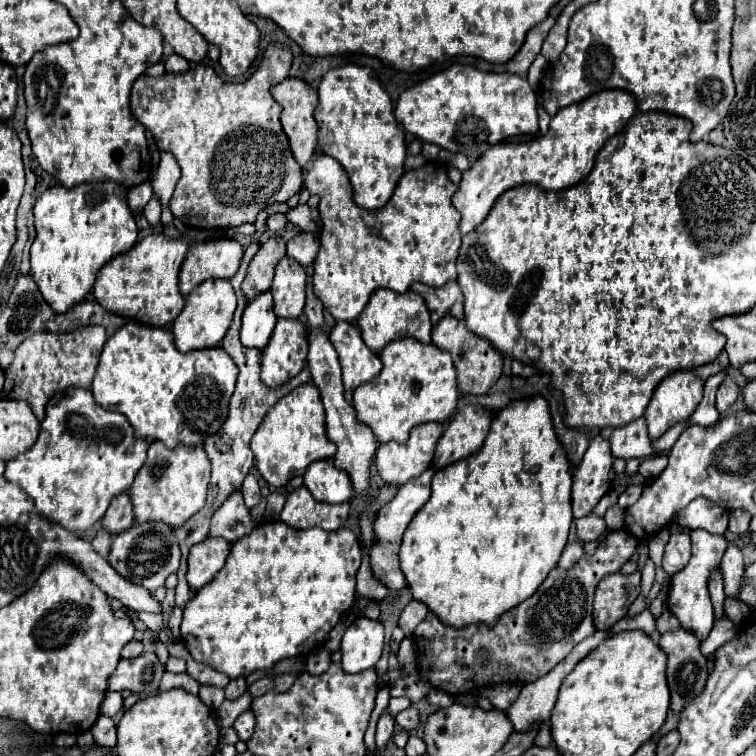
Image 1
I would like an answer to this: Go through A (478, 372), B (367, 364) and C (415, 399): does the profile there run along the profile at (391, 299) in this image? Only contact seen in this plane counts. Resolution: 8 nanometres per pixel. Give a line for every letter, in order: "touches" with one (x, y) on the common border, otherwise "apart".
A: touches (430, 333)
B: touches (363, 340)
C: touches (403, 338)

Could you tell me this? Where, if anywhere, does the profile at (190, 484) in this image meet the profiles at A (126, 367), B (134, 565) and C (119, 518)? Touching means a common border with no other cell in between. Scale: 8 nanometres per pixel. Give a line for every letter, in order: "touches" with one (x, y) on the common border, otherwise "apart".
A: touches (177, 446)
B: touches (157, 521)
C: touches (132, 507)

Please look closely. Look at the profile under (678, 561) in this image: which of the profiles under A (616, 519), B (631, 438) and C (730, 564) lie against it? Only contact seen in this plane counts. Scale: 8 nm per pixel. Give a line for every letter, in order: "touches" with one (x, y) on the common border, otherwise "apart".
A: apart
B: apart
C: apart

